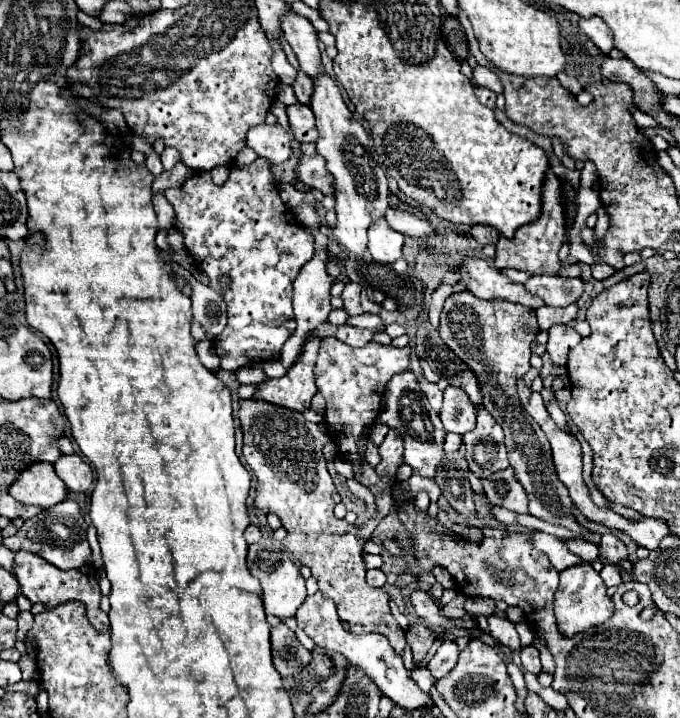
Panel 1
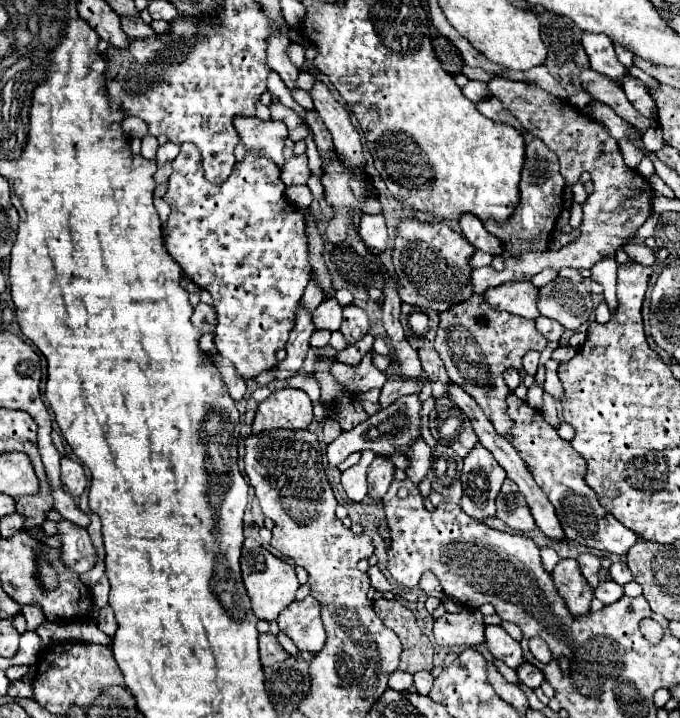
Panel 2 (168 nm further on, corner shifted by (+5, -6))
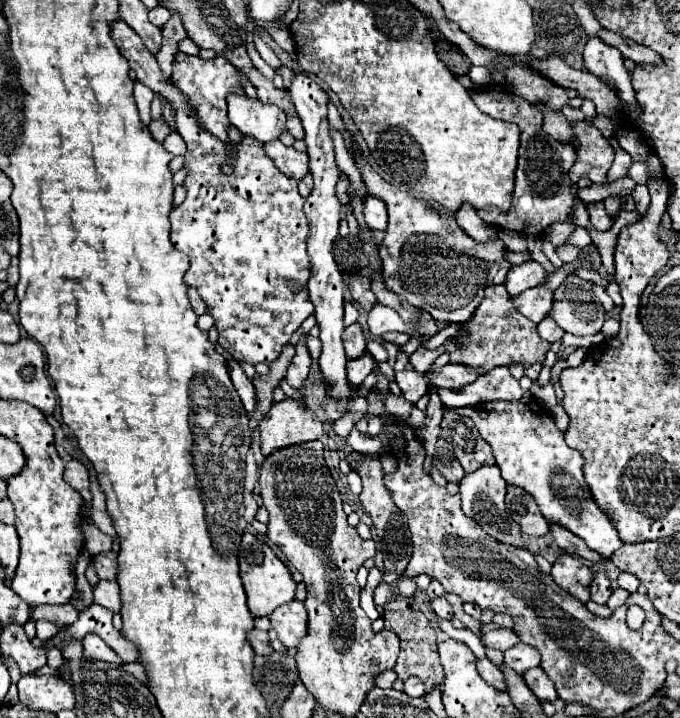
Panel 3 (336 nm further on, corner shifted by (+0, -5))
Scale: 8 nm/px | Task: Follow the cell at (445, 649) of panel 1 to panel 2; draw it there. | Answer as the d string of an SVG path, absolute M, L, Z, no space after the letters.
M417 672L415 674L415 690L419 692L419 694L429 694L429 690L431 690L431 686L433 686L433 676L431 676L431 672Z

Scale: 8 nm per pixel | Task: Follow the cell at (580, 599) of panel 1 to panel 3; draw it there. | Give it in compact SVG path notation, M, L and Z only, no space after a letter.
M562 553L556 559L556 563L552 565L550 575L558 587L568 591L578 601L582 601L582 603L590 601L590 583L594 579L594 573L580 559L576 559L568 553Z

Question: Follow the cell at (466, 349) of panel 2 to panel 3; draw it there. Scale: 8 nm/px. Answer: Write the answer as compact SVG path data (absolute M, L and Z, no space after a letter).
M492 285L486 289L486 297L482 299L480 307L476 309L470 323L460 325L462 329L470 331L470 335L448 343L434 353L450 351L450 363L464 363L478 367L482 373L488 373L490 369L498 365L512 365L512 363L542 363L546 353L550 351L550 343L544 341L538 331L536 323L532 323L528 317L524 317L520 311L510 305L510 295L504 285Z

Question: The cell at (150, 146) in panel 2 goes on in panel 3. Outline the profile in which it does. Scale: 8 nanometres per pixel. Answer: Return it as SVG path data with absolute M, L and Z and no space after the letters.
M158 117L158 119L152 119L150 121L150 125L148 125L148 129L150 129L150 133L152 133L152 137L156 139L156 141L164 141L168 135L170 135L170 127L166 125L166 121L164 121L164 117Z

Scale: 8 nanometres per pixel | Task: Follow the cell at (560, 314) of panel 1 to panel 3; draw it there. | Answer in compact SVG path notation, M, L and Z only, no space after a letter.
M546 317L546 319L538 325L538 333L540 333L548 343L554 343L554 341L560 341L560 339L562 339L564 329L560 329L552 317Z

